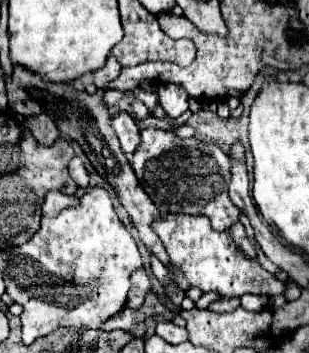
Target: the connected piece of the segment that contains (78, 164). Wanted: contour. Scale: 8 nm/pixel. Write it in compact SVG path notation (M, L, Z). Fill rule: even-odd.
M74 157L74 159L70 161L70 177L76 181L76 185L78 185L78 187L82 187L82 189L86 189L86 187L88 187L90 177L88 177L86 167L84 167L84 163L80 161L80 157Z

